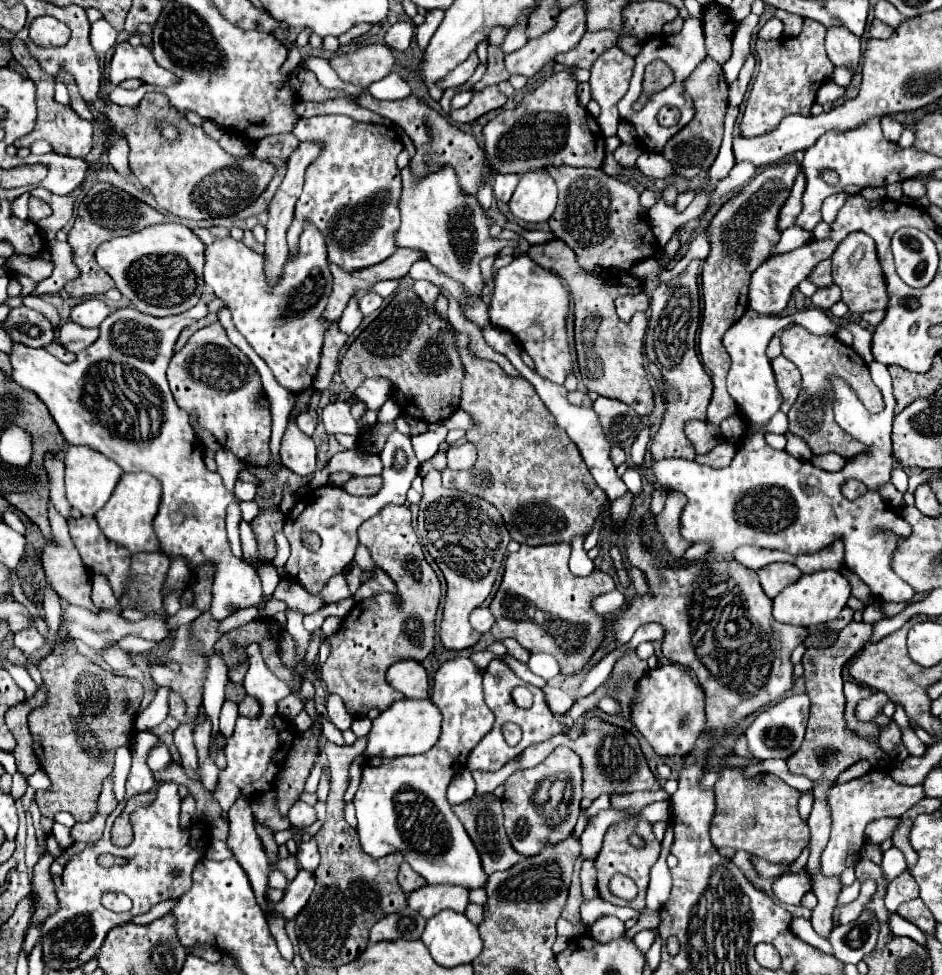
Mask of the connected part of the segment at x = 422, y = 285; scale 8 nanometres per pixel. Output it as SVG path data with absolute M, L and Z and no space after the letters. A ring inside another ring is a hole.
M418 280L418 282L414 282L412 290L414 290L414 292L416 292L416 296L424 302L424 306L428 308L428 312L434 312L434 308L436 308L434 304L436 304L438 296L442 294L442 292L440 292L440 288L438 288L438 286L434 286L432 282Z

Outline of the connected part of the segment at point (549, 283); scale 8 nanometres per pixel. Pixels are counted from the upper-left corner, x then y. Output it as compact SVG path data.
M526 254L516 256L508 266L498 270L494 280L494 294L490 302L490 322L504 326L518 338L524 352L536 362L536 370L542 378L564 384L572 372L572 354L568 350L566 316L570 312L570 292L554 272L534 264Z

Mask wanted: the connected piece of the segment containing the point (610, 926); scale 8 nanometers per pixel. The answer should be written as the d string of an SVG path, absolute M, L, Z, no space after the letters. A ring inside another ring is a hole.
M602 916L590 926L590 936L596 942L610 942L624 934L624 922L616 916Z

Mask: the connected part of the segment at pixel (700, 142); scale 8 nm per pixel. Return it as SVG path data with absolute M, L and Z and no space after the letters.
M706 56L702 60L702 64L698 64L698 68L684 80L684 90L692 96L694 100L694 108L696 108L696 116L692 118L692 122L688 126L684 126L664 148L662 156L666 160L670 160L676 168L678 176L686 176L686 178L694 178L700 172L708 172L708 168L712 166L712 162L718 156L720 144L722 144L722 128L724 128L724 114L728 110L728 84L724 80L724 72L722 66L712 60L710 56Z

